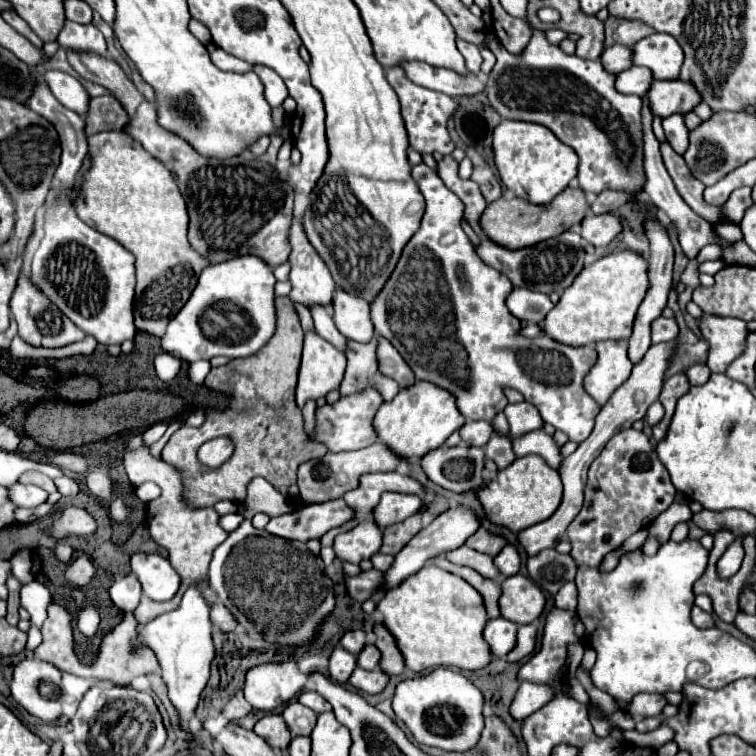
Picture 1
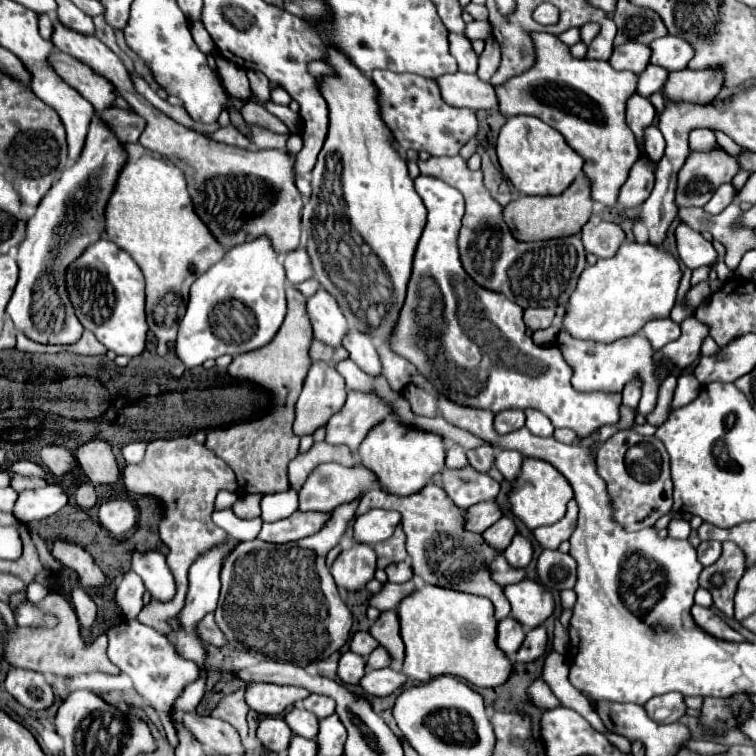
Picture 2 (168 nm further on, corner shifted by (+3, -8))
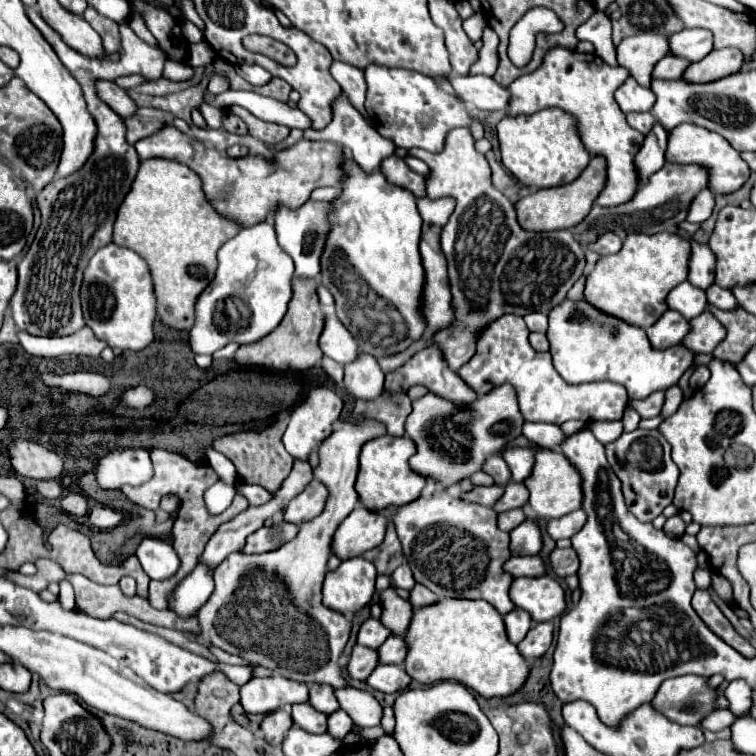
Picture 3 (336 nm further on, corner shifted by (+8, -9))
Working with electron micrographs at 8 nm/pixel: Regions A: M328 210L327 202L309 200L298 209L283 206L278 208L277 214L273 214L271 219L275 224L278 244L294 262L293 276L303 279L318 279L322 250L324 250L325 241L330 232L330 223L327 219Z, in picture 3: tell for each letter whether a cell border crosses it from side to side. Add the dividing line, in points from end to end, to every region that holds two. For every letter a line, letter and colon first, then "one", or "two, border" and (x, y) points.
A: one

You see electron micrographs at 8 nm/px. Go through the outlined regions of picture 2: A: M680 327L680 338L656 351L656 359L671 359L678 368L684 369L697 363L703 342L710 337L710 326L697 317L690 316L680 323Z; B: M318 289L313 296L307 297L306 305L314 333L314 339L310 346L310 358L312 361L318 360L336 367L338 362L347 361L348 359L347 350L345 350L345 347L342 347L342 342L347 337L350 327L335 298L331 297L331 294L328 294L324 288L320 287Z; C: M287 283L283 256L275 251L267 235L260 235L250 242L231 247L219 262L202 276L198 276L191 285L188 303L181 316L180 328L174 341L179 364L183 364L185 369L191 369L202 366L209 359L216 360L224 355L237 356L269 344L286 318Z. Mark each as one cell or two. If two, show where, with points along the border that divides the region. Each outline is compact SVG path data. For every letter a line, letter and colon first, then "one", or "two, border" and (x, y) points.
A: one
B: two, border (314, 339), (318, 339), (330, 348), (341, 347)
C: one

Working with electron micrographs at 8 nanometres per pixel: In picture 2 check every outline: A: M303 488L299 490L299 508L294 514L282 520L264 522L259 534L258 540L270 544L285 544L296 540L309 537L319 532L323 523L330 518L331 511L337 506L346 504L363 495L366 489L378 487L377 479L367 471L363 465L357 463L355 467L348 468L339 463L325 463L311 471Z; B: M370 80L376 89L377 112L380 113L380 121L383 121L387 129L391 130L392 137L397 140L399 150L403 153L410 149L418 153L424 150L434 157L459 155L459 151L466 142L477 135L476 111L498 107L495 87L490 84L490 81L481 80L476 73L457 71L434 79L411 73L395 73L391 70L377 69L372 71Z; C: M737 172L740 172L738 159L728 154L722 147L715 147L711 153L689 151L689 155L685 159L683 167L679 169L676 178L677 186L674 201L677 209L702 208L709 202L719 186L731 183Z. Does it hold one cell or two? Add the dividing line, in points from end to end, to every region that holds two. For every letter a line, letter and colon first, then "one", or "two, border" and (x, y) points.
A: two, border (298, 510), (314, 511), (329, 513)
B: two, border (436, 79), (441, 97), (445, 101), (450, 105), (468, 107), (475, 111)
C: one

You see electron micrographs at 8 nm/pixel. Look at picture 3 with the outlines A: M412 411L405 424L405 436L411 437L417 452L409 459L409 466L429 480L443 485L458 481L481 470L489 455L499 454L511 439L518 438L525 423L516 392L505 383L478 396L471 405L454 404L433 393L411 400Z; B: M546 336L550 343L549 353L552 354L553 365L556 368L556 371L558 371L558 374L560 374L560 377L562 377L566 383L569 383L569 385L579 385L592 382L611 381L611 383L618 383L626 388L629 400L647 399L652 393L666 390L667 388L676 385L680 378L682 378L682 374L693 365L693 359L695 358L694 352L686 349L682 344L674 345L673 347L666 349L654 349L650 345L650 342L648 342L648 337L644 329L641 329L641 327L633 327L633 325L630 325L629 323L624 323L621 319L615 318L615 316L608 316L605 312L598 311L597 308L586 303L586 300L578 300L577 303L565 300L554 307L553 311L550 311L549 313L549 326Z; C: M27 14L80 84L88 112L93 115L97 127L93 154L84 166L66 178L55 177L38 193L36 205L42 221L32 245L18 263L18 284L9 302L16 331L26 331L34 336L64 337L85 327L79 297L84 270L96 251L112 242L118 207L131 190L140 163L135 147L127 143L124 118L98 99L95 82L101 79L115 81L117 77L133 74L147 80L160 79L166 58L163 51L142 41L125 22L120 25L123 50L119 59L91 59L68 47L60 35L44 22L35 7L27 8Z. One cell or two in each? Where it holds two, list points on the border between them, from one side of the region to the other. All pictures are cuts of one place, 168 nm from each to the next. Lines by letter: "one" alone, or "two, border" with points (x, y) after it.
A: one
B: one
C: one

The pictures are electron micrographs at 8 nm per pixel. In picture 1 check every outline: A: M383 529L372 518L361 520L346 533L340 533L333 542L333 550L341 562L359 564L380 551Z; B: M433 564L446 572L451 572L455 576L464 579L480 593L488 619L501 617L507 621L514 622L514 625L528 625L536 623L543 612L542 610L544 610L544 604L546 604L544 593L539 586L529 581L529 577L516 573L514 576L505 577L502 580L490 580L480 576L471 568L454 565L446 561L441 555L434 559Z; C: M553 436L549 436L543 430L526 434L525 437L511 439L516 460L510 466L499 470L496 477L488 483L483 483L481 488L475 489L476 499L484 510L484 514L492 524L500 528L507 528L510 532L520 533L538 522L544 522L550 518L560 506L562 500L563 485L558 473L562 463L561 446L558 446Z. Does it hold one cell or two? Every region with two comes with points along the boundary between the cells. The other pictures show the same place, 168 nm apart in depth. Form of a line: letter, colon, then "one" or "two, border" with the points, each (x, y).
A: one
B: two, border (500, 580), (501, 593), (498, 596), (497, 604), (498, 613), (501, 616)
C: two, border (517, 457), (531, 453), (537, 454), (557, 471)

